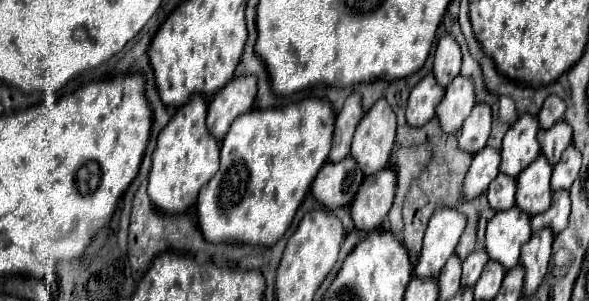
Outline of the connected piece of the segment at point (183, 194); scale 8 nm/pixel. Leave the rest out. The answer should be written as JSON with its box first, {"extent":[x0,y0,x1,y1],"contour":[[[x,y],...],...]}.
{"extent":[148,95,220,213],"contour":[[[196,95],[184,107],[176,111],[170,123],[160,131],[158,143],[152,155],[152,171],[148,179],[148,195],[156,209],[162,213],[184,213],[188,211],[202,189],[220,165],[220,145],[206,129],[206,101]]]}

